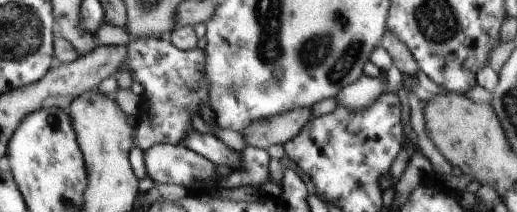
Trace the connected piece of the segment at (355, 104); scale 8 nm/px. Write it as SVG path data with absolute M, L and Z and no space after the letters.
M381 73L377 77L363 75L355 83L347 85L335 97L337 106L349 111L361 111L371 107L383 93L387 92L387 77Z

